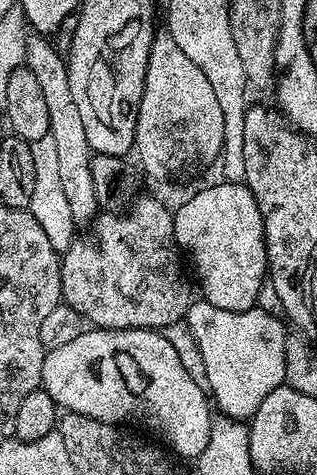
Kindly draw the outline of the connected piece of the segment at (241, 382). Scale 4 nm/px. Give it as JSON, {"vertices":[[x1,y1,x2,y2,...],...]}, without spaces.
{"vertices":[[195,301,187,310,185,327,191,330,203,362,206,390,226,418,249,421,257,409,261,409,261,401,265,401,273,389,284,386,285,341,289,331,285,323,283,328,282,322,280,316,265,313,257,305,245,312,229,312]]}

